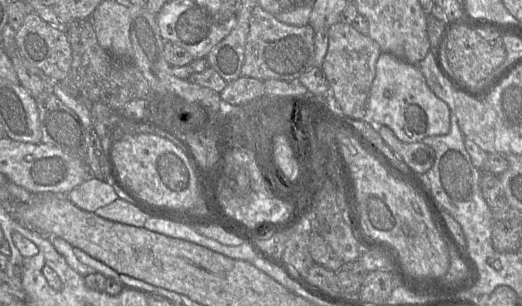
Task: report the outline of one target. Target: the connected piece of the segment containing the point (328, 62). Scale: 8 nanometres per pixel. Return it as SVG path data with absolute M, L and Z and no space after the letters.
M337 22L328 29L328 49L323 59L321 70L324 73L331 92L335 97L343 114L353 119L367 119L367 99L370 88L375 78L375 66L381 54L379 44L369 35L358 32L351 24Z

